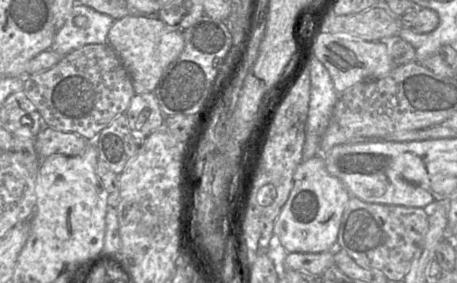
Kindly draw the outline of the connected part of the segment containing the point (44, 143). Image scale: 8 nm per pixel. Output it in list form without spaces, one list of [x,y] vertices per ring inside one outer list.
[[[44,126],[35,139],[35,150],[40,159],[53,154],[68,157],[78,156],[84,152],[87,140],[72,132],[62,132]]]

